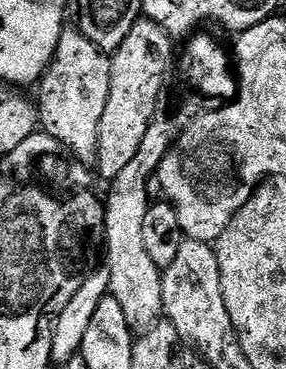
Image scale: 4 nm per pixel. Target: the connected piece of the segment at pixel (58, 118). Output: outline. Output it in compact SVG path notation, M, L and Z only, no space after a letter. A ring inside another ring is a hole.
M65 28L55 58L37 83L37 105L41 130L59 141L76 163L94 163L99 155L101 116L105 116L105 104L109 104L110 79L108 51L97 48L79 29Z

